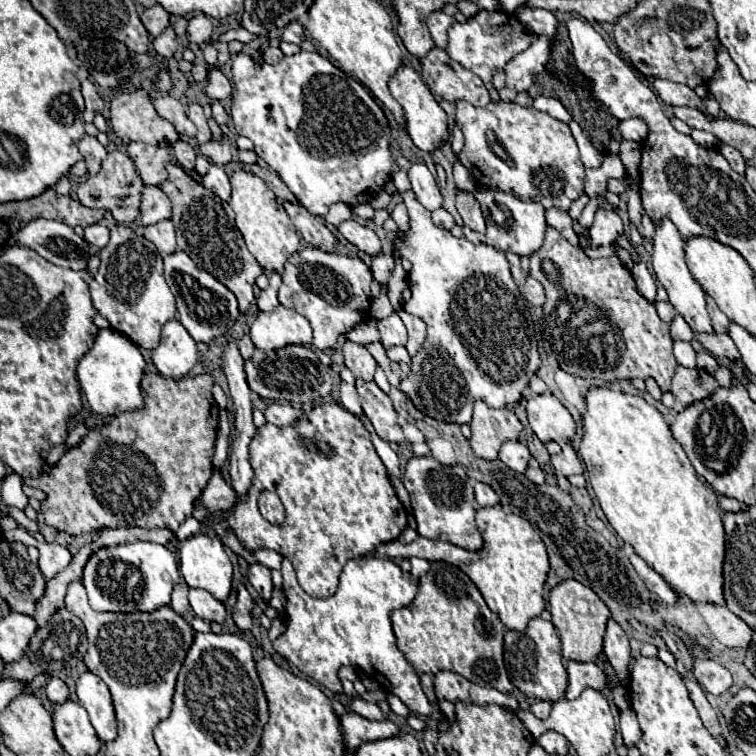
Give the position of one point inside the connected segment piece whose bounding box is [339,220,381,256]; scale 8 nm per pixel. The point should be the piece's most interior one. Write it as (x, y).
(366, 240)

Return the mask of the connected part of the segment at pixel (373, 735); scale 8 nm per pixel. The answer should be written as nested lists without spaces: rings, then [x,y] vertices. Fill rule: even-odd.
[[[347,712],[345,716],[341,716],[341,730],[349,752],[355,752],[361,746],[361,742],[383,740],[389,736],[397,736],[401,732],[401,728],[391,720],[371,722],[363,716],[357,716],[355,712]]]

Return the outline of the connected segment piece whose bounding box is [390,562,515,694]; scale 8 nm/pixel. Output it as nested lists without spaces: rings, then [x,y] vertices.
[[[431,562],[429,572],[419,578],[419,590],[411,606],[392,611],[390,618],[397,648],[417,674],[451,670],[483,688],[495,688],[503,694],[515,690],[503,662],[505,626],[487,608],[471,578],[457,566]]]

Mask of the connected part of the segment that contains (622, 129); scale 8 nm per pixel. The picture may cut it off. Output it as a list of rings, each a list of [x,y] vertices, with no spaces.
[[[629,118],[619,122],[619,126],[613,128],[611,138],[617,142],[623,140],[635,140],[635,142],[643,142],[647,136],[647,124],[641,118]]]

